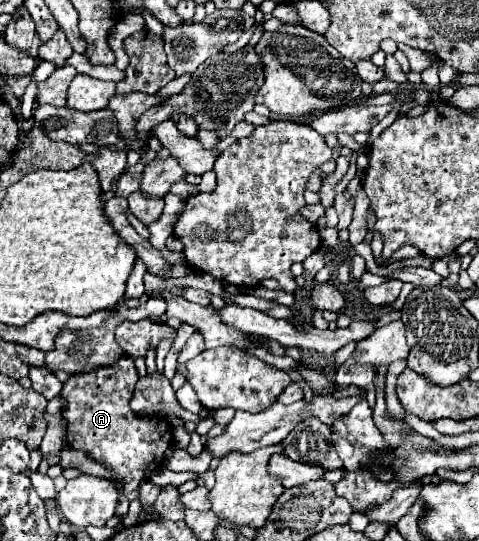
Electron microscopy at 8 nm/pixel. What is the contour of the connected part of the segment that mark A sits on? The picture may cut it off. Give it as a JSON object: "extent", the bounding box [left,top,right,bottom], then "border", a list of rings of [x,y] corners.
{"extent":[60,355,172,501],"border":[[[124,355],[116,365],[70,375],[60,391],[60,397],[66,401],[62,417],[66,419],[68,445],[88,453],[90,459],[112,471],[116,485],[130,501],[138,499],[138,485],[162,463],[164,451],[172,443],[172,427],[166,419],[136,415],[128,407],[136,381],[134,359]]]}

